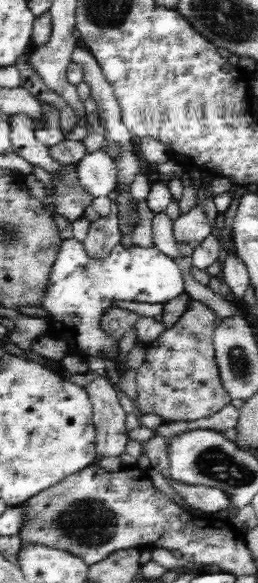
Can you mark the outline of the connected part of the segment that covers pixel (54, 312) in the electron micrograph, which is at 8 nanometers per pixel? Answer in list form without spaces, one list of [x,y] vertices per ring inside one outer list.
[[[64,238],[57,245],[56,254],[43,288],[43,296],[37,301],[36,306],[27,310],[27,314],[44,316],[50,322],[47,334],[64,342],[67,356],[75,356],[84,361],[88,358],[108,360],[111,371],[116,368],[113,374],[118,374],[117,376],[122,378],[128,372],[128,355],[120,352],[120,346],[118,346],[120,341],[118,342],[112,334],[108,334],[102,328],[102,318],[106,310],[110,310],[114,304],[120,304],[120,302],[162,304],[178,296],[182,291],[184,291],[184,283],[181,270],[174,262],[174,258],[164,254],[156,245],[142,247],[132,243],[126,246],[118,242],[106,256],[96,257],[88,252],[84,242],[76,238],[68,238],[68,240]]]

